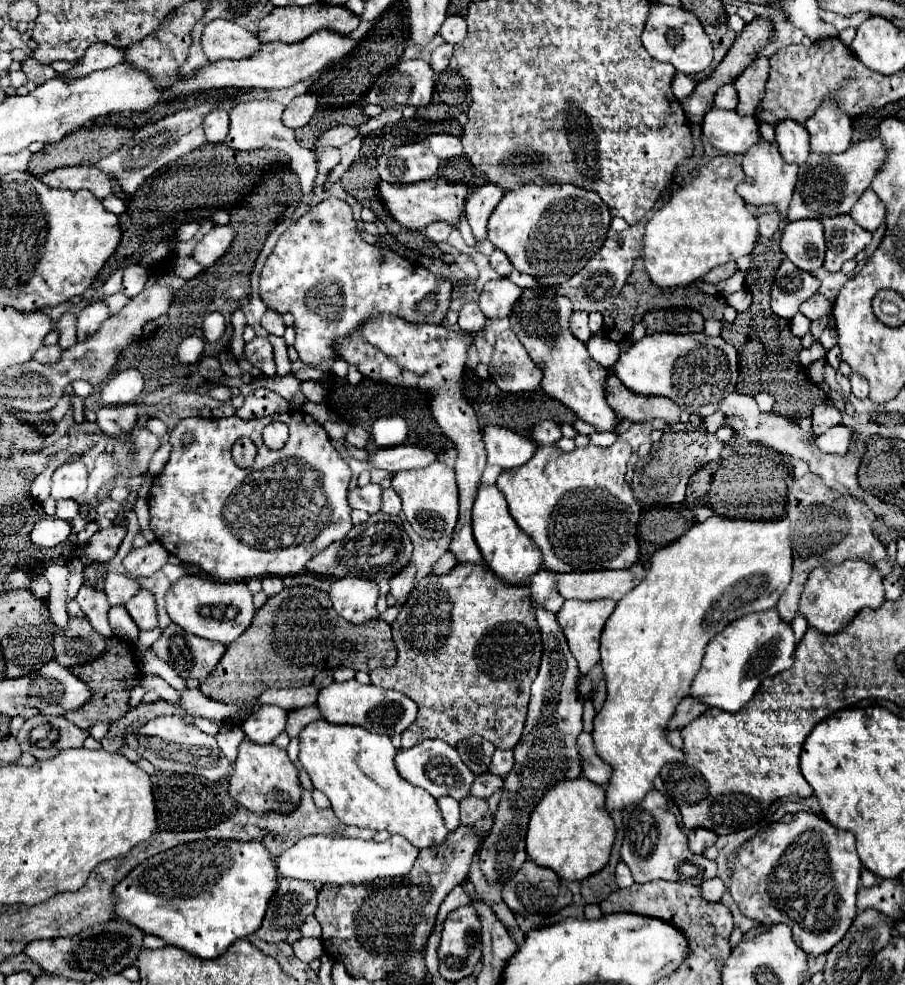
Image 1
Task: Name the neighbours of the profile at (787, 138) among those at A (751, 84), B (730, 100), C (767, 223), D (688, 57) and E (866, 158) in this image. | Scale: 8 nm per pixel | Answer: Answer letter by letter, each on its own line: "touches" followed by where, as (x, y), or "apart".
A: apart
B: apart
C: apart
D: apart
E: touches (806, 160)

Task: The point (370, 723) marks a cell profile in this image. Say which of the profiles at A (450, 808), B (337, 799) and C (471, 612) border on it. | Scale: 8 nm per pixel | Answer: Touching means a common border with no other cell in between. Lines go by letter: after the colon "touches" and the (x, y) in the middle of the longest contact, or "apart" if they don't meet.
A: apart
B: touches (356, 725)
C: touches (403, 694)

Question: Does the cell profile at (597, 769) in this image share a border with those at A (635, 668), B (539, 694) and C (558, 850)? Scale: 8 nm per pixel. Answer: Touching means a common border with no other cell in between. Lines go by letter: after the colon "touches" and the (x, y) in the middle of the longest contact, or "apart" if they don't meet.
A: touches (601, 758)
B: touches (578, 753)
C: touches (592, 781)

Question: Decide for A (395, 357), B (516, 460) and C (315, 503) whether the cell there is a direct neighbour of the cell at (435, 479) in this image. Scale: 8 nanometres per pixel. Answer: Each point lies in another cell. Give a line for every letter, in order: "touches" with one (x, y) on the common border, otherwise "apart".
A: touches (458, 500)
B: apart
C: apart

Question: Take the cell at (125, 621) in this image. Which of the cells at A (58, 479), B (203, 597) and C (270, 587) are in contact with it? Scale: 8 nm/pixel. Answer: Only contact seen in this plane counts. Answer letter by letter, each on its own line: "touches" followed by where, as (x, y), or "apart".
A: apart
B: apart
C: apart

